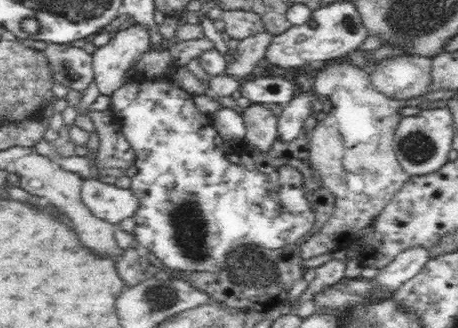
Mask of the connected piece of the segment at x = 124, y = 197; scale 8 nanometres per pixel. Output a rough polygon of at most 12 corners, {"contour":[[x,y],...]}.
{"contour":[[84,179],[83,202],[110,225],[134,218],[142,196],[108,179]]}

